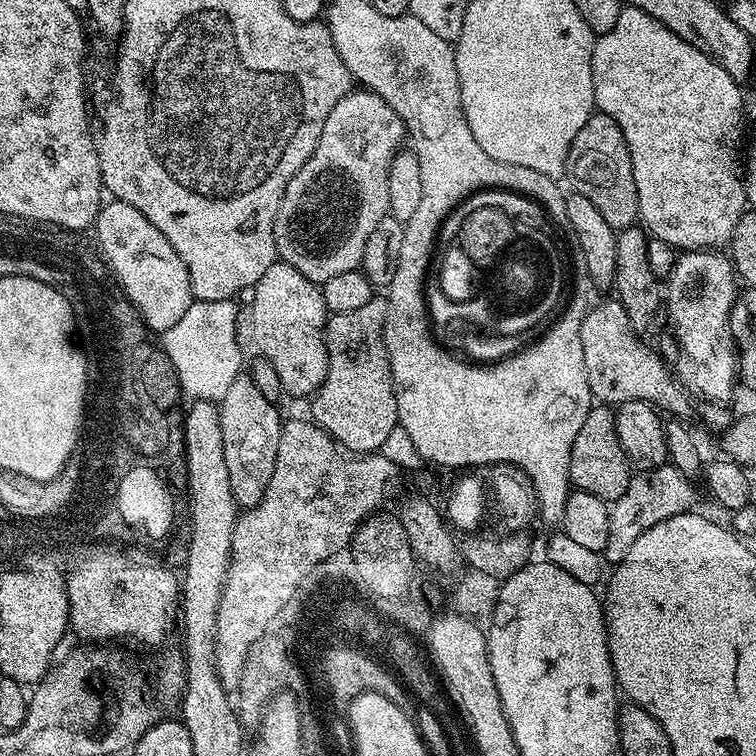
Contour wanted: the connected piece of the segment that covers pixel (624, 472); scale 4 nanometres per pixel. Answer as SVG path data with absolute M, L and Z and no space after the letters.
M594 406L586 414L586 422L582 422L582 430L578 430L570 450L568 479L571 487L611 502L626 494L626 486L633 475L633 469L622 450L622 442L618 442L615 411L608 406Z

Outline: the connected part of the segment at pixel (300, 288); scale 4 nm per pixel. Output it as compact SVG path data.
M277 262L262 274L262 278L251 289L252 296L252 336L260 347L260 352L265 361L268 361L277 372L278 382L285 393L292 396L311 397L322 386L328 369L328 355L324 345L324 326L330 315L321 285L310 282L294 266Z

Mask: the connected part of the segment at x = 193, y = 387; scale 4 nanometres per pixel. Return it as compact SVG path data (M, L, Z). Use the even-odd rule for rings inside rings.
M198 300L182 314L182 319L174 322L170 330L162 333L162 347L176 371L181 393L192 400L210 400L218 402L230 390L230 382L242 374L240 368L240 340L236 337L236 323L240 320L240 312L236 309L237 301L231 300Z

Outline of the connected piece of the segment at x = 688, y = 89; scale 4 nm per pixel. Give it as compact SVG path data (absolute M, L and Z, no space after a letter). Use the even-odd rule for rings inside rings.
M621 7L618 22L614 22L614 30L603 33L592 46L592 77L594 78L594 94L596 95L596 108L612 116L614 122L622 130L626 138L626 146L630 150L630 162L634 166L634 186L638 190L639 219L643 227L655 239L666 242L671 248L677 250L716 250L731 241L735 227L749 207L745 192L745 181L742 179L742 164L736 161L736 151L741 151L740 135L744 132L744 96L740 93L741 85L722 66L718 66L702 50L687 44L678 34L674 34L662 22L655 20L637 8Z

